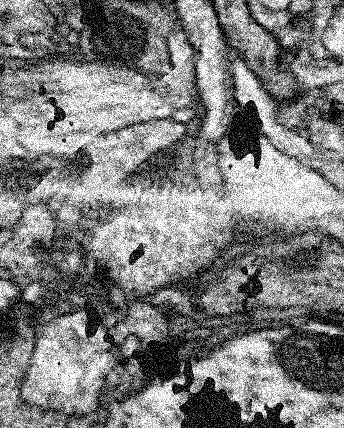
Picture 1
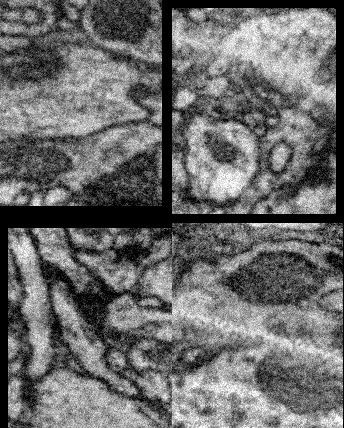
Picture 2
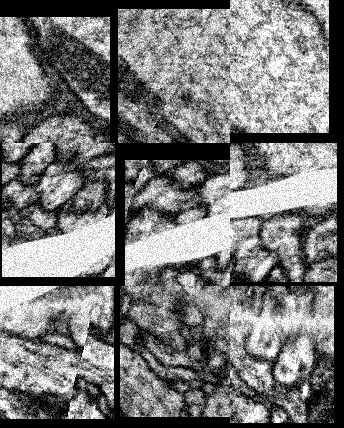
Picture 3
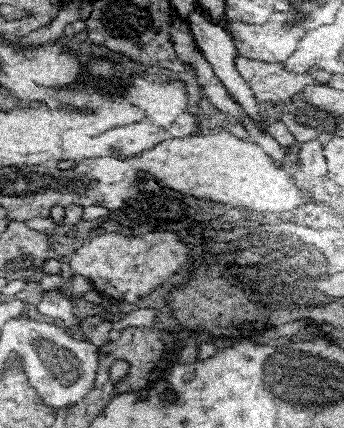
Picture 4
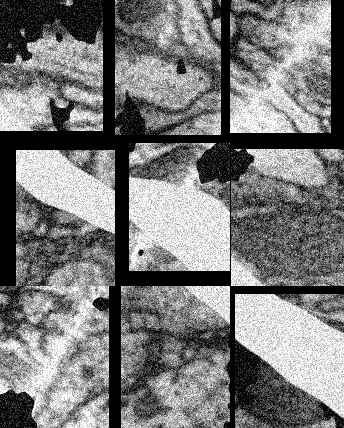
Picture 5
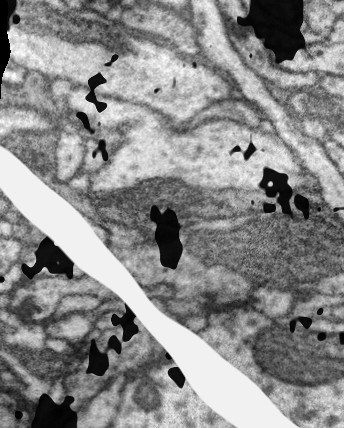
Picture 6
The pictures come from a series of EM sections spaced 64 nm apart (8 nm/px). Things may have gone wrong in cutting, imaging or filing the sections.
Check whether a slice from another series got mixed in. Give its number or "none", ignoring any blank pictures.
3

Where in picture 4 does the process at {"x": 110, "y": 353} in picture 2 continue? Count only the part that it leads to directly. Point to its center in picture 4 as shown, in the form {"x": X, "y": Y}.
{"x": 282, "y": 135}

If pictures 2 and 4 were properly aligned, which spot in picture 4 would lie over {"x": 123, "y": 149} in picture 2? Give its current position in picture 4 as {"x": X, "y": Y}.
{"x": 129, "y": 150}

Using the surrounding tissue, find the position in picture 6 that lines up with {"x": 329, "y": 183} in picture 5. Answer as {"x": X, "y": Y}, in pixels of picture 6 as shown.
{"x": 315, "y": 192}

